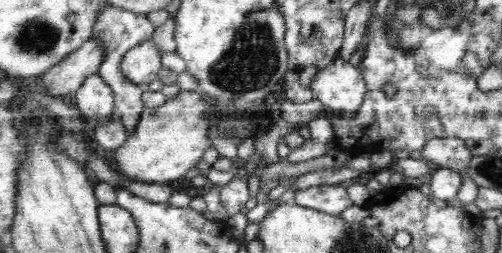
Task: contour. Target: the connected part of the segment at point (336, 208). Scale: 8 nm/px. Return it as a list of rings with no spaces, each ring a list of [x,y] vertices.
[[[339,185],[310,186],[306,190],[295,192],[294,204],[313,208],[331,215],[339,215],[344,209],[352,206],[347,189]]]

